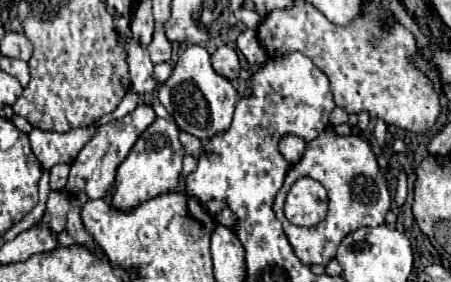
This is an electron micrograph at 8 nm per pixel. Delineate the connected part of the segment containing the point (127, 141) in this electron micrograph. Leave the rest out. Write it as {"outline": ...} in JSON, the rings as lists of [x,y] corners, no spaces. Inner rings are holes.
{"outline":[[[140,105],[134,111],[130,111],[128,115],[124,115],[122,119],[100,125],[96,129],[96,133],[92,135],[92,139],[82,147],[78,157],[72,161],[68,183],[62,191],[68,193],[68,195],[86,193],[88,199],[104,199],[114,187],[114,177],[116,177],[116,169],[118,169],[120,161],[124,161],[124,157],[128,157],[128,153],[130,153],[132,145],[136,143],[136,139],[140,137],[140,133],[154,119],[156,119],[156,115],[154,115],[152,107],[150,105]]]}

